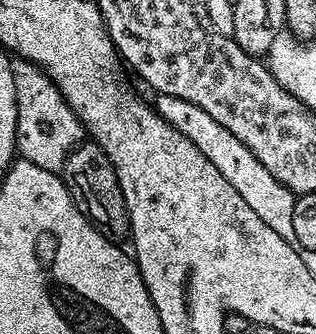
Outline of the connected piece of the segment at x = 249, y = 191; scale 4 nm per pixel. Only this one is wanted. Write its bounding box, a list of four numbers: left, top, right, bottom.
[162,96,296,244]

